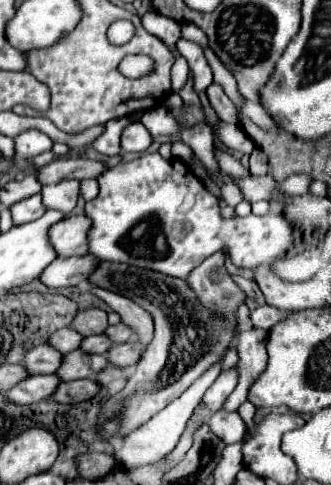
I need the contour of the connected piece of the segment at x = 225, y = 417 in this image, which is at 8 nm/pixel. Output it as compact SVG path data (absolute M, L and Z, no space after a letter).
M217 411L215 415L209 417L207 425L209 425L211 433L215 433L215 435L219 435L219 439L223 439L225 445L239 443L243 439L243 433L245 433L245 423L235 411L233 413Z

